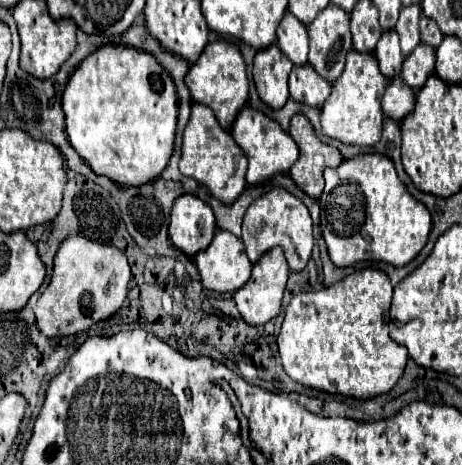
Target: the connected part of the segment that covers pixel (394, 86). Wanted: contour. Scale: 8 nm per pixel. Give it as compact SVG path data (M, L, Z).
M396 76L394 80L388 82L388 90L384 92L382 106L384 106L384 114L388 118L400 122L404 116L408 116L412 112L412 106L414 106L412 88L400 76Z

